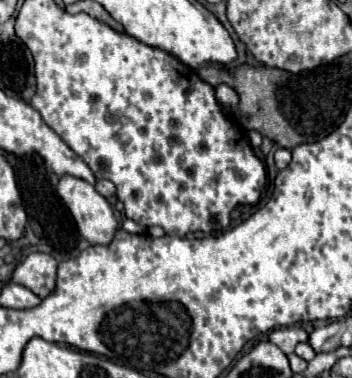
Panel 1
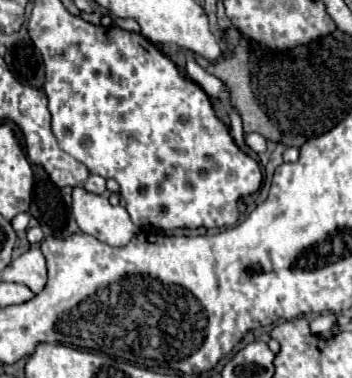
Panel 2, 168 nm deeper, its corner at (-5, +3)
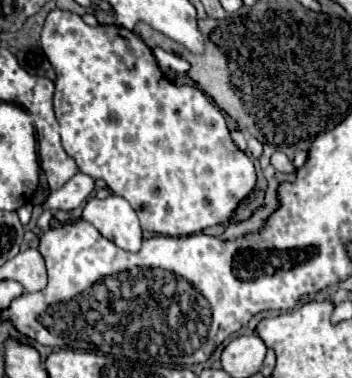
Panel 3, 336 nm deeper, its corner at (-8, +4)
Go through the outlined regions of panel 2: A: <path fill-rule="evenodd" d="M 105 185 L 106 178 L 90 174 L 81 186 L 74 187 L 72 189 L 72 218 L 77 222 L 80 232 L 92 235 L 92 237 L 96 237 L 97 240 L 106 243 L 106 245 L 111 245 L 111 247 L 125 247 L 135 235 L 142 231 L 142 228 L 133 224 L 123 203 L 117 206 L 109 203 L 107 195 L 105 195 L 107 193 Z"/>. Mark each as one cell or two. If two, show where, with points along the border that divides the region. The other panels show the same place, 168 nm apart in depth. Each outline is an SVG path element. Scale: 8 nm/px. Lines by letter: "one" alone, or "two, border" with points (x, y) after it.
A: two, border (79, 186), (89, 192), (104, 195)

